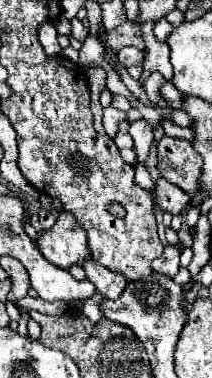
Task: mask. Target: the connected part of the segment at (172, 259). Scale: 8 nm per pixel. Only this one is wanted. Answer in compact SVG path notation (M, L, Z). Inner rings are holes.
M183 243L167 245L165 251L163 251L163 255L155 259L155 263L153 263L153 271L163 273L163 275L169 275L169 277L175 277L177 271L179 271L179 257L181 257L183 249L185 249Z

